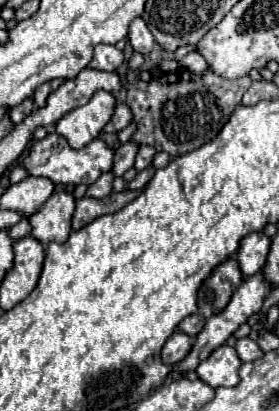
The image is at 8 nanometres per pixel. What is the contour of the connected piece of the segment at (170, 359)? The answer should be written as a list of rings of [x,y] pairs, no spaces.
[[[175,331],[171,335],[171,339],[165,343],[165,347],[161,349],[161,357],[163,357],[165,363],[177,365],[187,357],[187,353],[191,351],[193,345],[195,345],[195,337],[193,335],[187,335],[183,331]]]

